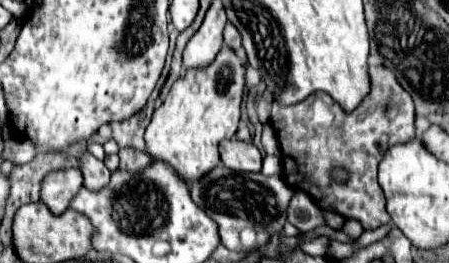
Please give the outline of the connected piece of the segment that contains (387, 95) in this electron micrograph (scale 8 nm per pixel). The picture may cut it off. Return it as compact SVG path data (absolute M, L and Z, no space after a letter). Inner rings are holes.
M369 67L369 81L369 95L351 113L345 113L323 91L295 105L273 101L271 127L279 139L285 165L291 163L291 167L283 167L289 187L309 193L325 211L357 219L363 229L377 229L391 221L385 209L383 189L377 183L377 165L391 145L415 137L415 107L411 95L397 83L391 69ZM333 169L345 169L347 181L337 183L331 175Z

